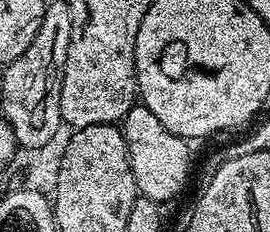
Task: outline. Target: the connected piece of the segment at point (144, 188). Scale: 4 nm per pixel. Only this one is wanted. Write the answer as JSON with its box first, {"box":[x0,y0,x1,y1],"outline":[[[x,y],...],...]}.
{"box":[122,105,192,205],"outline":[[[143,105],[134,106],[127,111],[122,120],[122,130],[128,146],[137,192],[143,198],[152,199],[161,205],[167,205],[175,195],[182,194],[184,186],[188,183],[188,174],[192,171],[192,155],[188,152],[189,140],[183,139],[181,135],[170,133],[170,129],[166,129],[166,125],[162,125],[162,121],[158,121],[158,117],[154,117],[154,113],[150,113],[150,109],[146,109]]]}

